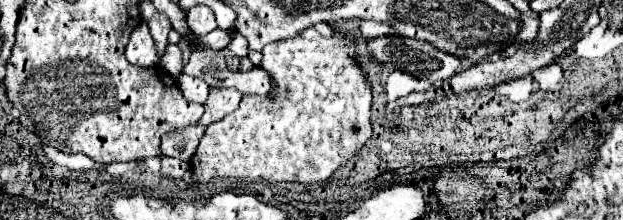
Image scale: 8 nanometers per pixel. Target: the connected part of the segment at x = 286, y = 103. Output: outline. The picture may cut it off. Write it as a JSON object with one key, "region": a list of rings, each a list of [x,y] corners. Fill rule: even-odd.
{"region":[[[314,28],[304,30],[300,36],[290,38],[290,40],[278,40],[278,42],[270,42],[262,48],[262,68],[266,72],[270,72],[274,76],[274,80],[278,82],[278,96],[274,100],[268,100],[268,96],[244,96],[240,106],[230,114],[224,116],[222,120],[210,124],[204,132],[204,138],[200,140],[196,154],[190,158],[190,170],[192,170],[192,180],[194,182],[208,182],[212,178],[242,178],[248,180],[268,180],[268,182],[302,182],[302,184],[316,184],[316,182],[326,182],[332,172],[344,164],[346,160],[350,160],[364,144],[366,140],[372,136],[372,124],[370,124],[370,104],[372,104],[372,92],[370,92],[370,84],[366,80],[366,76],[362,74],[360,66],[354,62],[356,56],[356,44],[350,36],[342,36],[342,34],[332,34],[332,36],[322,36],[318,34]]]}

